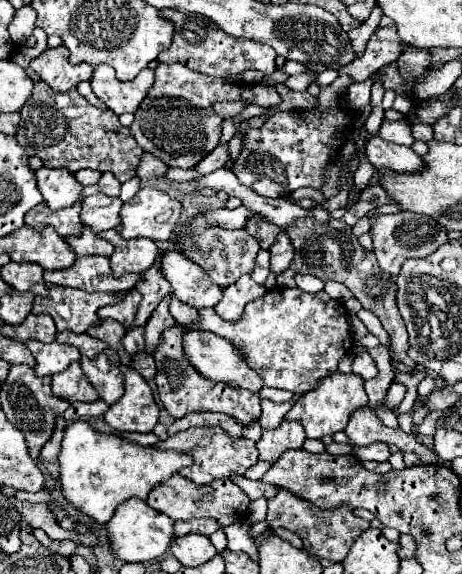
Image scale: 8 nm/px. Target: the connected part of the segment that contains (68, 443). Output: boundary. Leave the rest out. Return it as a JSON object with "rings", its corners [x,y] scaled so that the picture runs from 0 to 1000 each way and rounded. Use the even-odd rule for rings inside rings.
{"rings":[[[160,732],[143,749],[139,749],[139,767],[134,767],[134,784],[126,791],[130,801],[130,847],[139,854],[139,864],[169,885],[177,885],[182,895],[190,895],[203,909],[225,913],[247,899],[247,889],[277,868],[320,868],[325,854],[346,843],[351,836],[368,833],[372,822],[385,822],[398,812],[420,808],[420,798],[385,787],[385,784],[342,784],[329,777],[303,777],[294,770],[273,767],[260,756],[225,756],[203,749],[190,732]]]}

